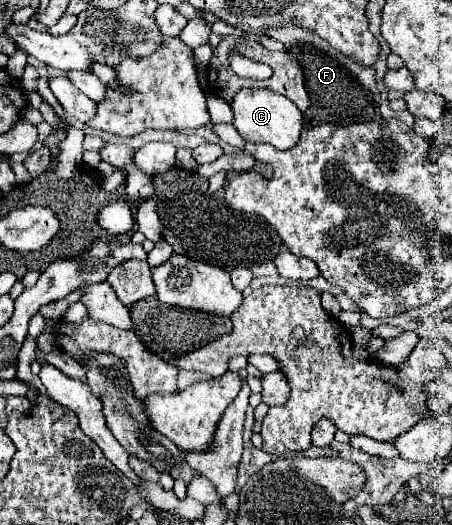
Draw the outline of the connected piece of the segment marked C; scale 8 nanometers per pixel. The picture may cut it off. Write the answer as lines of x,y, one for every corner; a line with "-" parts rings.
242,88
240,92
236,92
230,106
234,112
234,128
246,142
264,142
272,144
278,150
288,150
300,138
302,112
296,108
292,100
284,98
282,94
258,88

